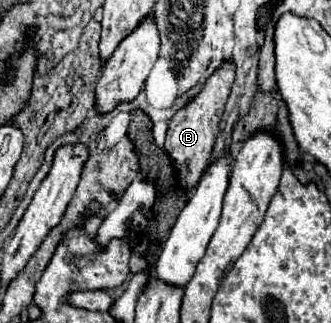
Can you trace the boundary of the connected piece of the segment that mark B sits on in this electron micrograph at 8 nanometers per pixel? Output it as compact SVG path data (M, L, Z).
M226 60L208 80L206 84L202 86L202 90L186 104L182 106L174 118L170 120L170 126L168 126L168 134L166 134L166 152L172 156L174 160L174 168L178 170L178 178L180 178L180 184L186 188L186 190L192 190L194 184L202 178L208 162L210 162L210 154L212 154L212 146L214 146L214 140L216 140L216 134L218 134L218 124L222 120L222 114L224 114L224 106L226 106L226 100L228 100L228 94L230 94L230 88L232 88L232 82L234 82L234 70L236 70L236 64L232 60Z

